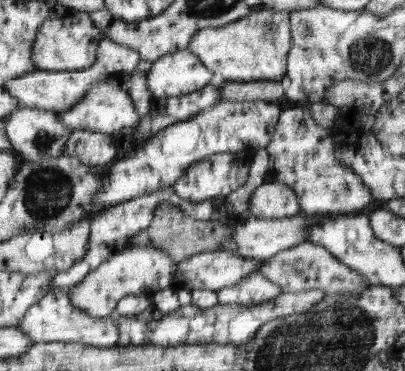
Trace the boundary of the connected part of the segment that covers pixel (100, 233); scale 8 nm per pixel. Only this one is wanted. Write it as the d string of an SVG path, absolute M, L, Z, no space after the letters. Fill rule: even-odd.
M158 189L151 193L144 193L141 197L134 198L132 201L117 204L115 206L103 209L99 213L90 217L90 247L87 250L86 256L80 262L76 262L72 268L64 272L58 272L57 276L53 279L52 291L56 290L70 292L70 289L75 289L92 270L98 269L100 265L108 261L109 258L125 249L125 240L134 238L138 234L138 228L144 226L144 212L150 214L150 223L153 221L153 215L157 206L163 201L173 203L173 205L183 209L186 214L192 213L192 202L179 198L179 195L172 189Z

